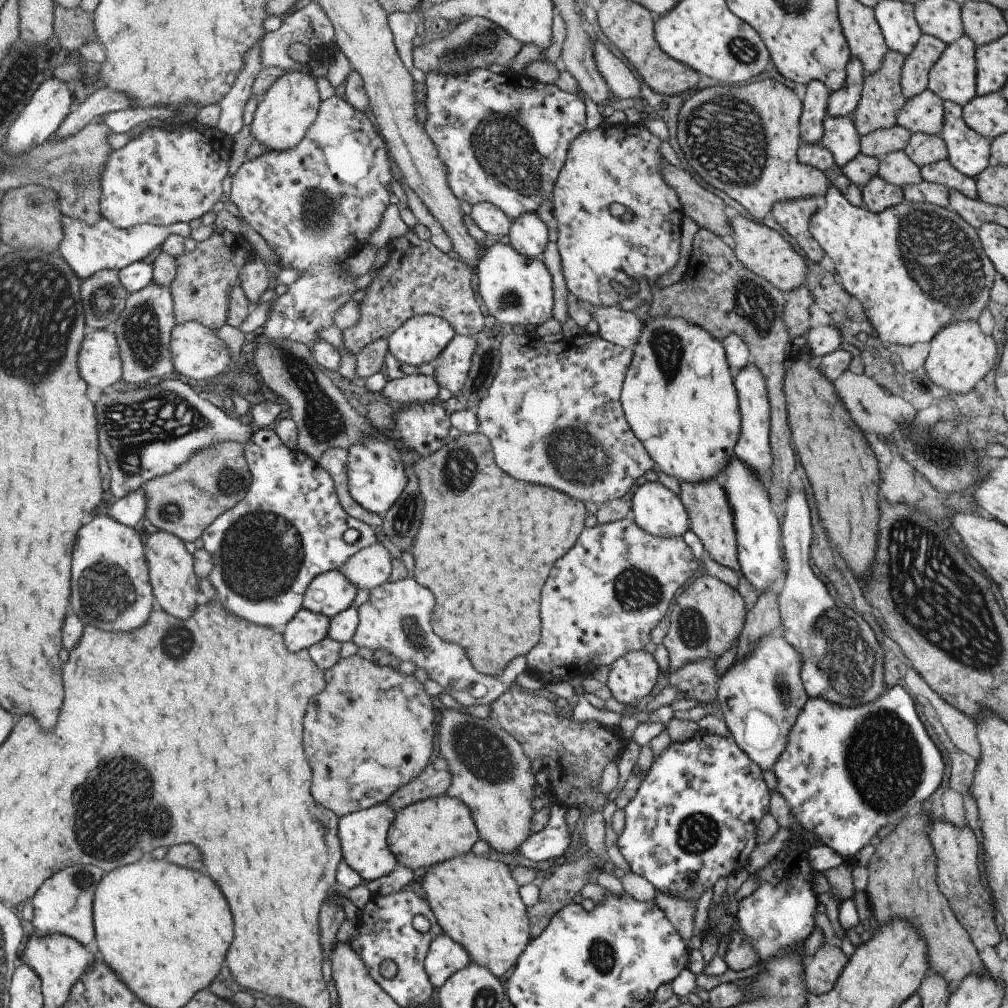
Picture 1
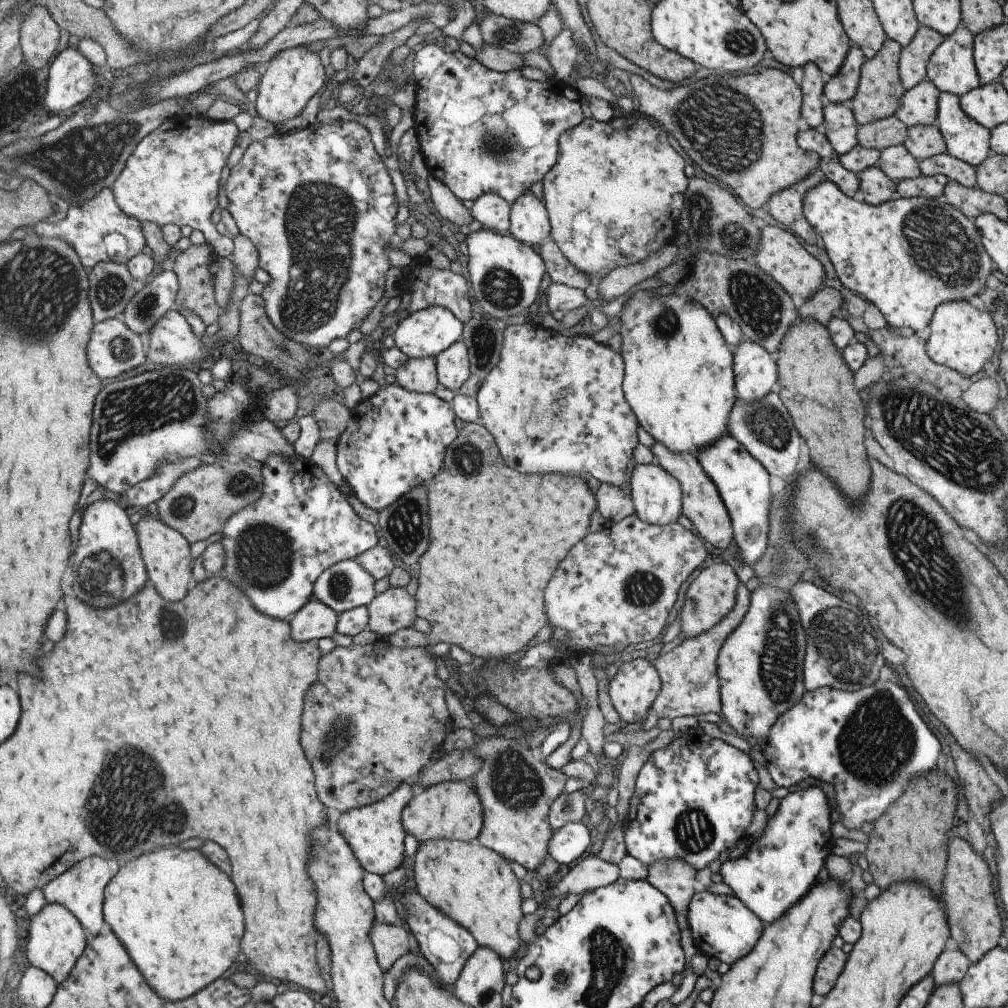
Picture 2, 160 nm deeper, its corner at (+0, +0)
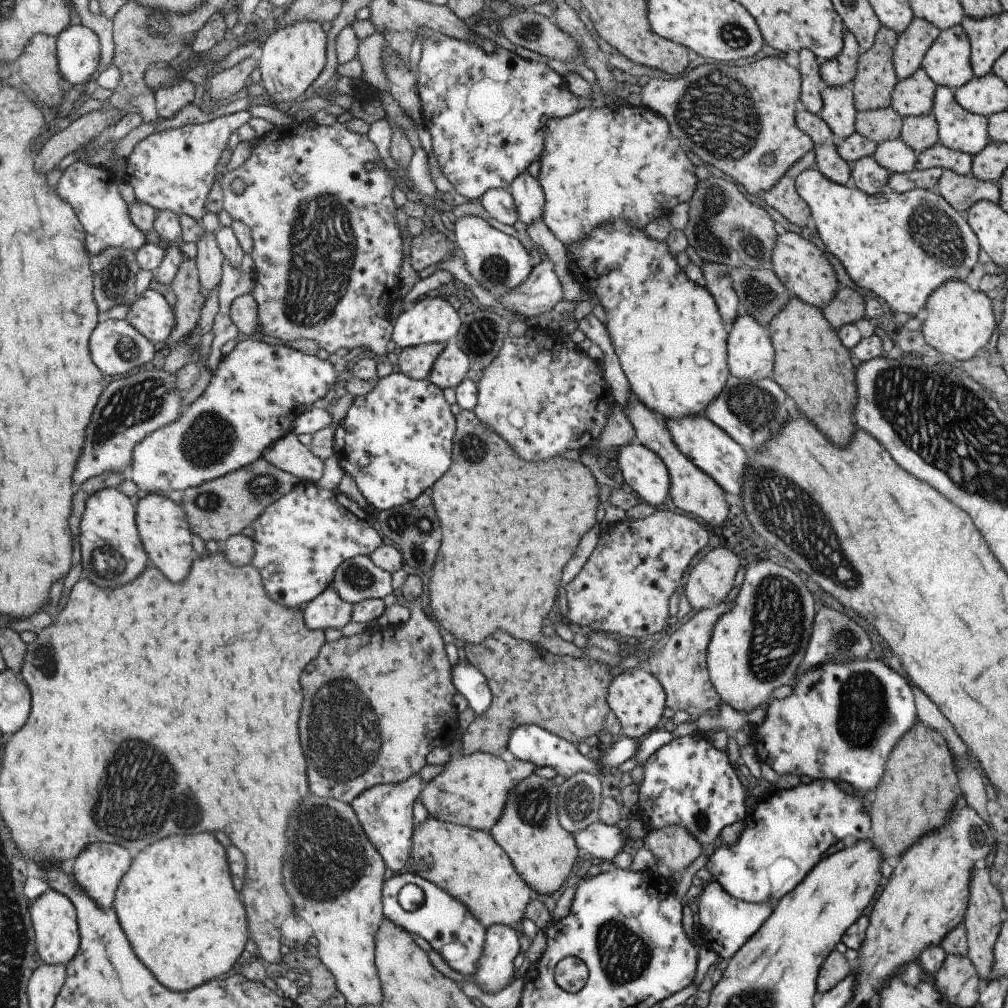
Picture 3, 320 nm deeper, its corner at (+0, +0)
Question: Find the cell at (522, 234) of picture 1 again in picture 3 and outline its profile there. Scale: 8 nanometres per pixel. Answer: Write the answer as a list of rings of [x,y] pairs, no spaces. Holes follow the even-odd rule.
[[[527,171],[515,175],[507,189],[511,193],[518,220],[527,225],[542,216],[543,189],[539,186],[538,180],[529,175]]]

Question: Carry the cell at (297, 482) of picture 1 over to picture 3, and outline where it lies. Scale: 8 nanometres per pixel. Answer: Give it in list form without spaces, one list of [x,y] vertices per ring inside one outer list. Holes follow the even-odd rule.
[[[300,480],[293,491],[270,504],[252,523],[254,555],[250,564],[258,568],[267,594],[275,596],[275,600],[287,604],[289,608],[303,608],[330,586],[332,576],[344,560],[355,555],[368,555],[382,544],[379,534],[371,525],[372,521],[374,518],[369,512],[337,490],[317,489],[314,483]]]

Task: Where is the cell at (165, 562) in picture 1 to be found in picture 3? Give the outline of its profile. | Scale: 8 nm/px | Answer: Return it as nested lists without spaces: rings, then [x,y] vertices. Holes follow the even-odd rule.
[[[163,493],[140,495],[138,529],[151,564],[160,568],[172,581],[181,582],[190,575],[194,562],[200,556],[193,548],[193,530],[183,503],[167,498]]]

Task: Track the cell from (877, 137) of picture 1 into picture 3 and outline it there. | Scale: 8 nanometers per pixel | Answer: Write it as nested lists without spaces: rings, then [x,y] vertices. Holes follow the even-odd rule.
[[[890,106],[872,111],[855,111],[854,130],[875,144],[900,136],[902,117]]]

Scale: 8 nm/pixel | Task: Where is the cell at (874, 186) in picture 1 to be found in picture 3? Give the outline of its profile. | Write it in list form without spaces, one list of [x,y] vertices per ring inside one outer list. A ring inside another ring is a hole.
[[[873,157],[858,158],[850,164],[850,176],[846,185],[858,188],[861,192],[874,195],[887,189],[889,172],[879,166]]]

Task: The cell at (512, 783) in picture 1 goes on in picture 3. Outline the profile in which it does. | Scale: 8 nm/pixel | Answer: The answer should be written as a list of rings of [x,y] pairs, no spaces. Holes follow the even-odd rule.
[[[529,775],[510,789],[503,814],[488,830],[507,853],[519,878],[540,897],[555,897],[564,888],[575,860],[582,856],[572,834],[559,824],[557,795],[558,786],[553,780]]]

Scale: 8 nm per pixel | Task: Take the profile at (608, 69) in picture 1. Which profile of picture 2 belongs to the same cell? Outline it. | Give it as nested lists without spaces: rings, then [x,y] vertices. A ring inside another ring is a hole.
[[[764,68],[761,72],[737,76],[729,76],[725,72],[712,72],[691,84],[681,84],[667,90],[655,88],[637,75],[618,74],[627,86],[633,88],[632,93],[637,98],[634,104],[640,115],[654,118],[667,134],[671,134],[677,140],[691,161],[715,180],[727,184],[749,208],[763,206],[774,192],[800,181],[818,166],[819,156],[815,152],[799,148],[796,143],[797,131],[802,126],[800,120],[802,92],[800,86],[783,70]]]

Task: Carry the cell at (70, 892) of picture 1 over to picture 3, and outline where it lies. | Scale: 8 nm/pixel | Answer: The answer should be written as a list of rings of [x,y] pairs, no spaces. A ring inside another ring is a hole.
[[[98,842],[90,844],[70,865],[75,880],[105,908],[113,907],[116,892],[123,877],[130,871],[134,855],[125,847],[115,843]]]

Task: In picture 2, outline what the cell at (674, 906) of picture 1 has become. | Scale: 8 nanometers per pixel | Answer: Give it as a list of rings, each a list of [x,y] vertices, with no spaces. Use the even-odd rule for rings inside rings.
[[[679,857],[648,864],[645,880],[667,897],[675,913],[686,912],[691,895],[699,890],[694,868]]]

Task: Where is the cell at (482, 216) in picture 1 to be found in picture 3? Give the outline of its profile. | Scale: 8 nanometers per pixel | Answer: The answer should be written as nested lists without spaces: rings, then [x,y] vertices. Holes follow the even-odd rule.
[[[494,188],[486,190],[478,199],[478,203],[497,222],[512,226],[518,219],[518,214],[508,189]]]

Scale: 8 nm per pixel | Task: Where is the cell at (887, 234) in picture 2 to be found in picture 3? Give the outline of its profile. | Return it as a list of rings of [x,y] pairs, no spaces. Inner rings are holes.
[[[814,167],[800,172],[795,177],[794,187],[810,208],[813,224],[825,250],[838,258],[859,290],[883,299],[896,317],[915,315],[935,288],[946,280],[963,281],[977,261],[978,240],[965,215],[958,213],[933,189],[912,188],[904,193],[886,189],[868,195],[858,188],[831,182]]]

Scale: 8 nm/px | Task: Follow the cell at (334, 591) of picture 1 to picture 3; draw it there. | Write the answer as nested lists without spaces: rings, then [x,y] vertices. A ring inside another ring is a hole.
[[[355,555],[338,566],[329,587],[333,587],[344,601],[354,605],[391,594],[390,575],[390,572],[376,567],[369,555]]]

